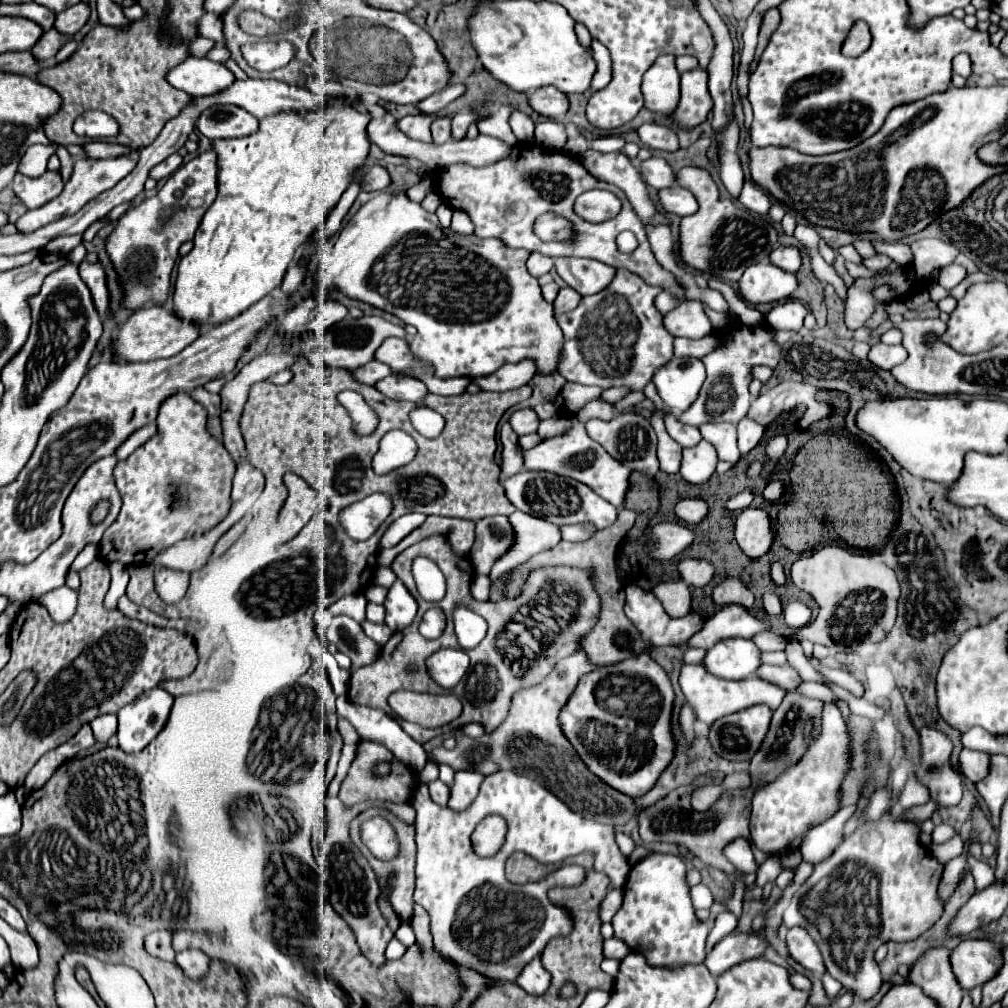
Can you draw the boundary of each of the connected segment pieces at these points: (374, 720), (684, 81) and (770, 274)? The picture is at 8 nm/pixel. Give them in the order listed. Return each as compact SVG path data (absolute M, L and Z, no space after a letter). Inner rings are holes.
M343 696L337 698L337 714L347 718L357 728L361 738L377 740L379 744L387 746L399 760L409 764L413 770L421 772L427 764L429 756L423 750L423 746L415 742L409 734L405 734L395 718L373 708L351 704Z
M695 68L681 74L681 98L675 112L669 116L675 128L689 130L707 120L711 112L711 96L707 90L707 72Z
M753 264L739 280L739 296L749 304L779 302L797 288L795 274L789 274L773 264Z

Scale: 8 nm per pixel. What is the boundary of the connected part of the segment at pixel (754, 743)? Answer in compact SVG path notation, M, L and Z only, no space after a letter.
M757 704L715 720L709 730L713 752L733 762L751 760L751 756L761 748L765 740L771 716L771 708Z

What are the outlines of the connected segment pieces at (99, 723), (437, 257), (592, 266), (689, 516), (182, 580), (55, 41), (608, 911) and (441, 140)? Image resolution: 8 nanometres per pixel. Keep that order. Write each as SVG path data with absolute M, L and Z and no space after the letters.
M115 714L97 716L97 718L91 722L91 728L93 728L95 738L97 738L95 748L89 748L87 752L79 752L79 756L73 756L71 760L83 760L83 758L89 758L89 756L93 756L95 752L103 750L105 744L107 744L107 740L117 732L117 716L115 716Z
M381 192L379 198L363 204L339 232L331 256L319 264L315 292L321 292L317 296L325 300L331 288L339 288L347 296L391 312L405 324L415 326L417 334L411 340L411 354L415 360L429 364L437 378L487 376L503 364L523 360L533 360L541 374L549 376L559 368L563 332L557 324L553 304L545 302L537 278L525 266L529 254L523 248L507 248L499 238L477 238L475 234L463 236L455 232L447 236L437 216L421 204L411 202L405 192Z
M555 258L555 270L581 296L601 292L615 278L615 268L591 258Z
M686 498L674 508L676 516L688 525L698 524L708 513L707 503L699 498Z
M159 566L159 572L155 572L155 590L167 604L179 602L189 586L189 574L187 572L177 572Z
M49 30L49 32L43 32L43 36L37 40L35 48L31 48L31 54L39 60L39 62L47 62L51 58L55 58L57 50L65 44L67 36L55 32L55 30Z
M611 888L609 894L607 894L607 898L605 898L603 904L601 904L601 910L599 910L601 920L603 920L603 922L611 922L613 916L615 916L615 912L621 908L621 904L623 904L623 890Z
M435 120L431 124L431 134L433 134L433 144L445 144L451 138L451 120Z

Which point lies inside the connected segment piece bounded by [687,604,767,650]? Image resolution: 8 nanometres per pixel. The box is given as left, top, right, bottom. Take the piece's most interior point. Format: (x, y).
(733, 620)

